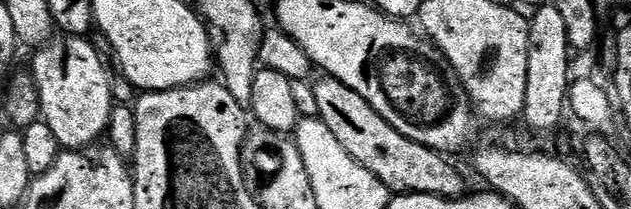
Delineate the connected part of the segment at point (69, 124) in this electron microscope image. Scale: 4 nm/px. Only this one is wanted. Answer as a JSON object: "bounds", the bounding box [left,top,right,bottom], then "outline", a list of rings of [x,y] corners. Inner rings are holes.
{"bounds":[31,35,115,151],"outline":[[[57,35],[46,45],[40,46],[34,53],[37,54],[33,57],[31,74],[37,85],[38,97],[41,100],[40,112],[43,114],[47,127],[51,127],[51,131],[55,131],[55,139],[59,139],[62,150],[81,151],[100,142],[97,140],[100,137],[102,140],[106,136],[115,102],[111,73],[105,70],[105,65],[101,62],[96,47],[85,37]]]}

